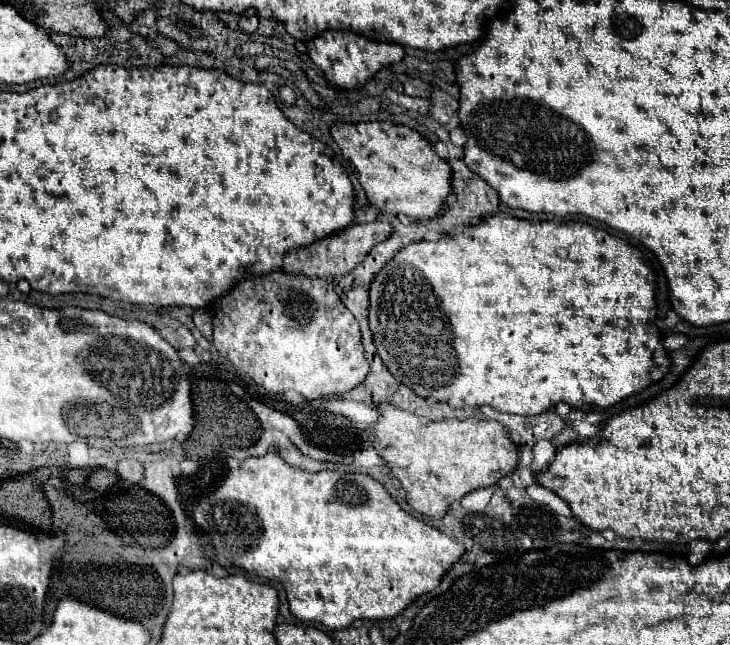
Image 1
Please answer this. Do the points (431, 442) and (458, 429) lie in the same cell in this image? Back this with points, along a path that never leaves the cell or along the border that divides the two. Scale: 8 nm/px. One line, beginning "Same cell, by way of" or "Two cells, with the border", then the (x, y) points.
Same cell, by way of (444, 435)

